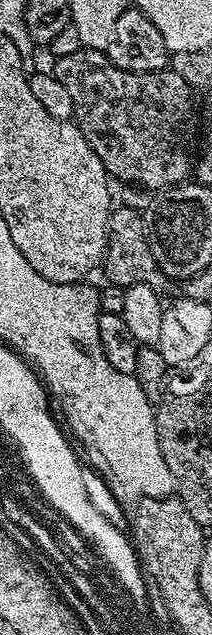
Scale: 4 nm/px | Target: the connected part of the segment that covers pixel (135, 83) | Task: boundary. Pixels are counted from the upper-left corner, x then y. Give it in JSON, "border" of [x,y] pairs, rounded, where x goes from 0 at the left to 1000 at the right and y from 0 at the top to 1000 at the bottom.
{"border":[[[406,76],[340,82],[316,88],[259,91],[250,101],[259,101],[250,106],[259,123],[288,126],[288,132],[307,132],[307,140],[325,145],[330,154],[344,156],[344,191],[354,197],[373,200],[373,206],[401,214],[401,220],[420,220],[439,239],[458,239],[476,258],[528,282],[566,280],[580,287],[642,287],[646,291],[712,299],[708,302],[745,302],[788,293],[830,293],[840,287],[877,287],[906,279],[901,216],[920,211],[920,161],[901,156],[910,137],[873,132],[873,124],[858,120],[835,120],[835,113],[816,113],[802,107],[741,113],[590,113],[514,96],[491,80]]]}

